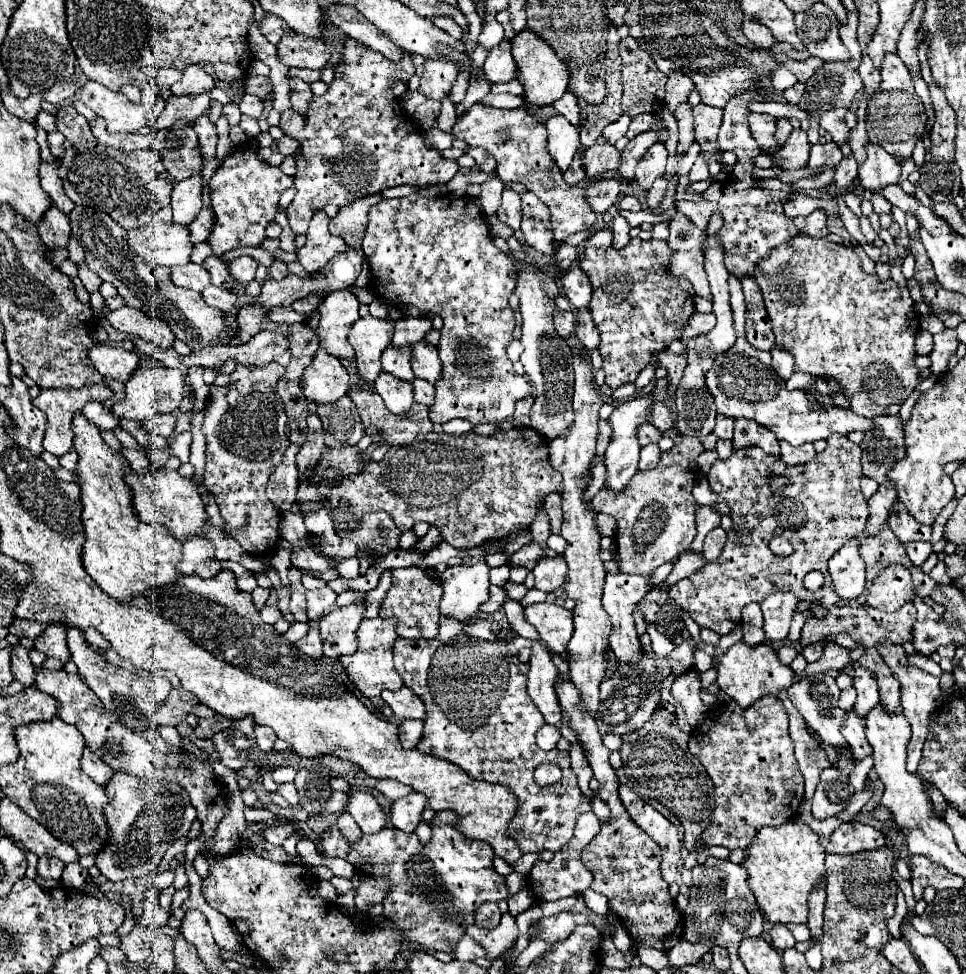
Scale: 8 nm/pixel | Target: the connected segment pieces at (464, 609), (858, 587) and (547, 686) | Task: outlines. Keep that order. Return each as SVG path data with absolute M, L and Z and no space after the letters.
M465 558L463 564L451 566L441 576L443 598L441 616L461 620L477 620L479 606L489 600L489 566L483 558Z
M853 538L829 560L833 588L845 600L851 600L865 592L865 563L860 557L859 546L861 546L861 542L857 538Z
M535 640L531 646L531 670L527 674L527 690L533 700L533 704L541 710L545 716L545 722L561 726L561 706L557 704L555 684L559 678L559 670L551 660L551 654L547 652L545 644L541 640Z

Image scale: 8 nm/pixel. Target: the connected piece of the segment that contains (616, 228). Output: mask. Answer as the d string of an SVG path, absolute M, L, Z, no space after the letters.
M615 216L615 220L611 222L611 228L613 228L613 238L615 238L613 244L617 244L615 248L621 248L631 240L631 236L629 236L631 226L623 216Z

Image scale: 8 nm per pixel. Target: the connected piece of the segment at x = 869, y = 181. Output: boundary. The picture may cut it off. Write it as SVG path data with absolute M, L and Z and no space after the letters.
M867 144L867 160L859 168L859 184L873 192L879 194L879 188L885 188L889 184L897 184L901 174L901 164L893 160L883 148L875 144Z

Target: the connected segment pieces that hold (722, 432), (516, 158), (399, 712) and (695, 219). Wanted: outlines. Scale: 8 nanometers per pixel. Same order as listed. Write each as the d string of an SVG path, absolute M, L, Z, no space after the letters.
M719 414L719 416L717 416L717 424L715 424L713 434L715 434L717 438L731 438L731 436L733 436L733 420Z
M475 102L467 112L463 112L455 126L453 134L465 140L469 146L485 148L489 154L497 158L495 174L503 182L523 182L527 190L531 190L543 204L547 204L551 212L551 224L555 240L565 240L575 232L587 230L596 222L596 214L585 200L585 192L581 184L567 186L561 170L555 166L551 156L545 150L545 126L529 116L523 108L499 110L493 106L485 106Z
M403 686L397 692L391 690L383 690L381 698L385 700L385 704L391 706L391 710L395 712L397 718L405 720L405 718L417 718L423 720L425 718L425 708L423 702L415 696L415 692L411 692L411 688Z
M701 200L698 202L681 201L678 211L686 215L701 230L705 230L710 221L713 210L718 209L718 204Z

